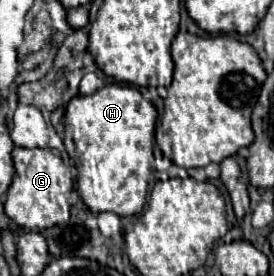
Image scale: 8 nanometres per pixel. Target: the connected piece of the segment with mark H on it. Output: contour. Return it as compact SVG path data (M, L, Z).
M105 85L93 95L77 95L69 101L65 111L64 138L65 149L77 166L77 189L83 203L91 213L111 211L121 217L131 217L143 211L150 192L149 179L153 179L153 146L155 141L155 121L157 109L143 99L143 95L129 85Z

